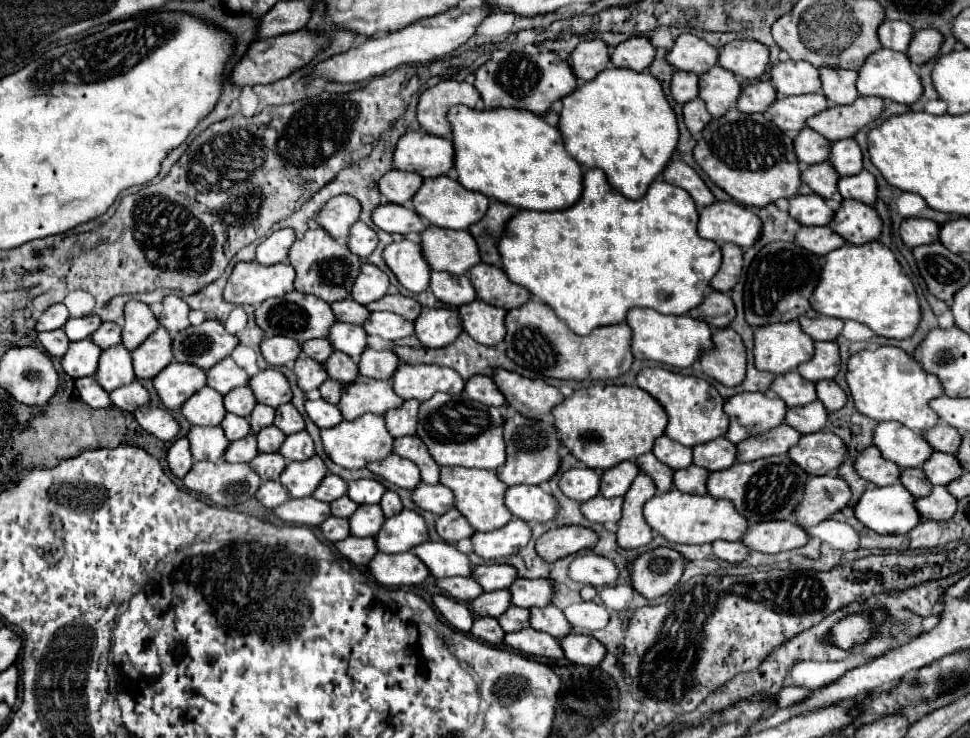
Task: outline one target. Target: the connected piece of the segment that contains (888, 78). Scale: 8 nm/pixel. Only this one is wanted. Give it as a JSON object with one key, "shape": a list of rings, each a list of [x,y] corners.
{"shape":[[[876,50],[868,60],[866,64],[860,68],[858,72],[858,82],[856,82],[856,88],[862,96],[880,96],[880,98],[890,98],[894,102],[900,102],[900,104],[912,104],[916,102],[924,88],[922,88],[922,82],[920,82],[920,76],[916,74],[916,70],[912,68],[912,62],[910,58],[906,58],[904,52],[894,52],[894,50]]]}

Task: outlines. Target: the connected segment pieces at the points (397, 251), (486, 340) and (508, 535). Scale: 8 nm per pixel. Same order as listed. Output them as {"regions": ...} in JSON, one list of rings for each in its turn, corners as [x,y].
{"regions":[[[[412,240],[392,242],[384,250],[384,260],[404,288],[416,294],[428,290],[432,270],[426,258],[422,258],[420,242],[412,242]]],[[[474,300],[458,308],[464,330],[484,346],[498,346],[506,338],[506,312],[488,302]]],[[[512,518],[506,526],[494,532],[474,532],[474,552],[486,560],[498,560],[516,554],[532,538],[532,530],[520,518]]]]}

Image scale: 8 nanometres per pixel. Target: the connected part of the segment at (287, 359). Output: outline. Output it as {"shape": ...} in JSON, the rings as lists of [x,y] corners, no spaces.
{"shape":[[[272,336],[262,342],[262,356],[270,366],[292,366],[302,354],[300,342],[286,336]]]}

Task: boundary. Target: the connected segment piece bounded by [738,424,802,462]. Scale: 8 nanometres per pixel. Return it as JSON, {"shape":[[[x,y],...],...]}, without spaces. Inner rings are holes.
{"shape":[[[780,424],[768,434],[748,438],[738,444],[738,462],[752,462],[758,458],[768,458],[774,454],[788,454],[790,446],[798,444],[802,434],[788,424]]]}

